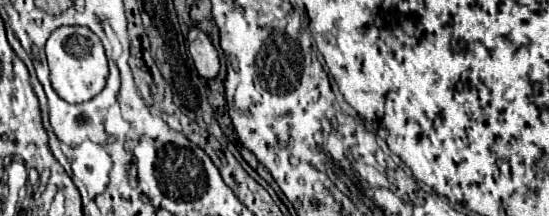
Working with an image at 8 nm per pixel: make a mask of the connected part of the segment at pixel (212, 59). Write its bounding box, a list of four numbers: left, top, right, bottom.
[189,28,221,78]

